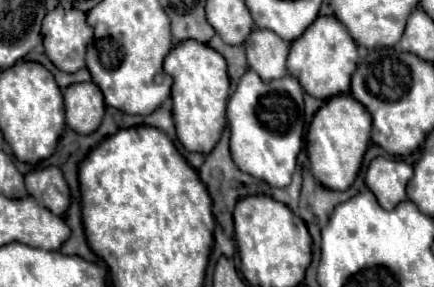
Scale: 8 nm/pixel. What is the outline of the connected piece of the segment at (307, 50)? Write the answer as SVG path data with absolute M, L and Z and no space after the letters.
M319 16L297 40L291 42L287 70L295 76L303 90L315 98L327 100L337 94L349 92L351 74L357 66L357 44L335 16Z

